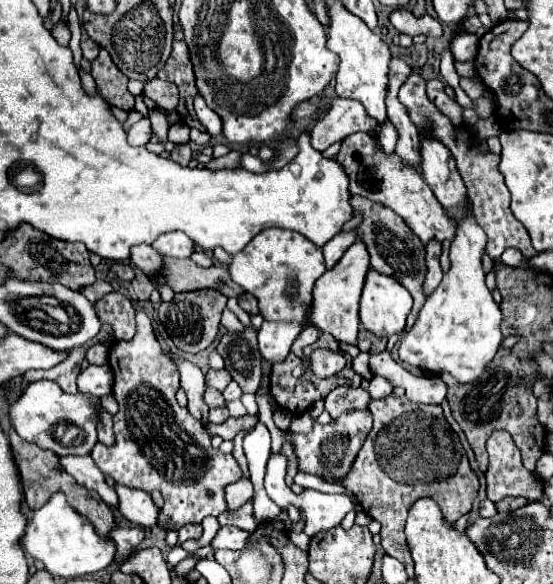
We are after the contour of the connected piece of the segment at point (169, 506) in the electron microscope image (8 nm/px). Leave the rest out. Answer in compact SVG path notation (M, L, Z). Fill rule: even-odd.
M135 311L137 333L131 341L117 341L109 349L109 363L113 369L113 397L119 403L119 411L113 415L113 431L115 445L107 447L97 443L91 451L95 465L103 475L115 479L117 485L127 485L143 491L159 489L163 493L163 507L159 511L159 527L179 529L187 523L201 523L207 515L221 515L227 507L223 501L223 489L241 479L241 469L231 455L223 455L219 449L211 447L211 437L207 435L203 423L195 421L185 407L179 407L175 401L175 393L179 389L179 355L163 351L159 341L155 339L149 317L143 311ZM207 491L213 491L215 497L207 497Z

